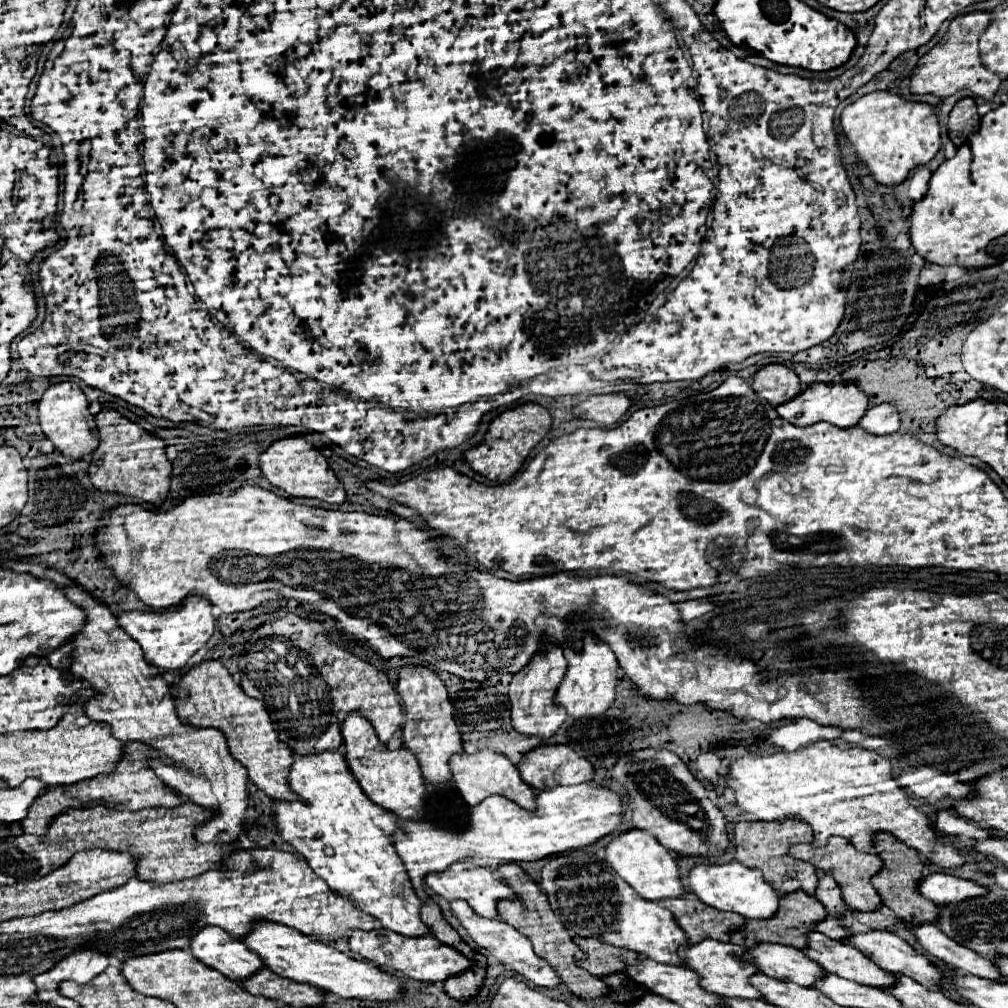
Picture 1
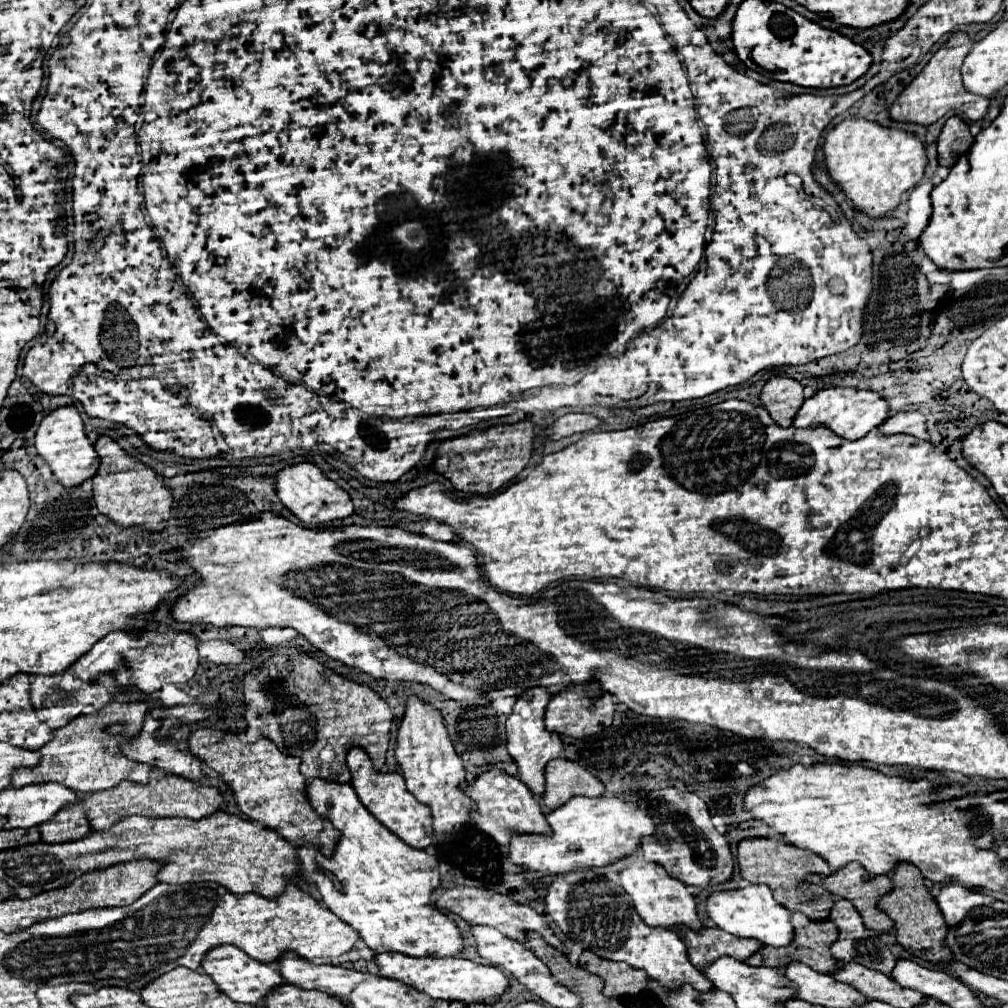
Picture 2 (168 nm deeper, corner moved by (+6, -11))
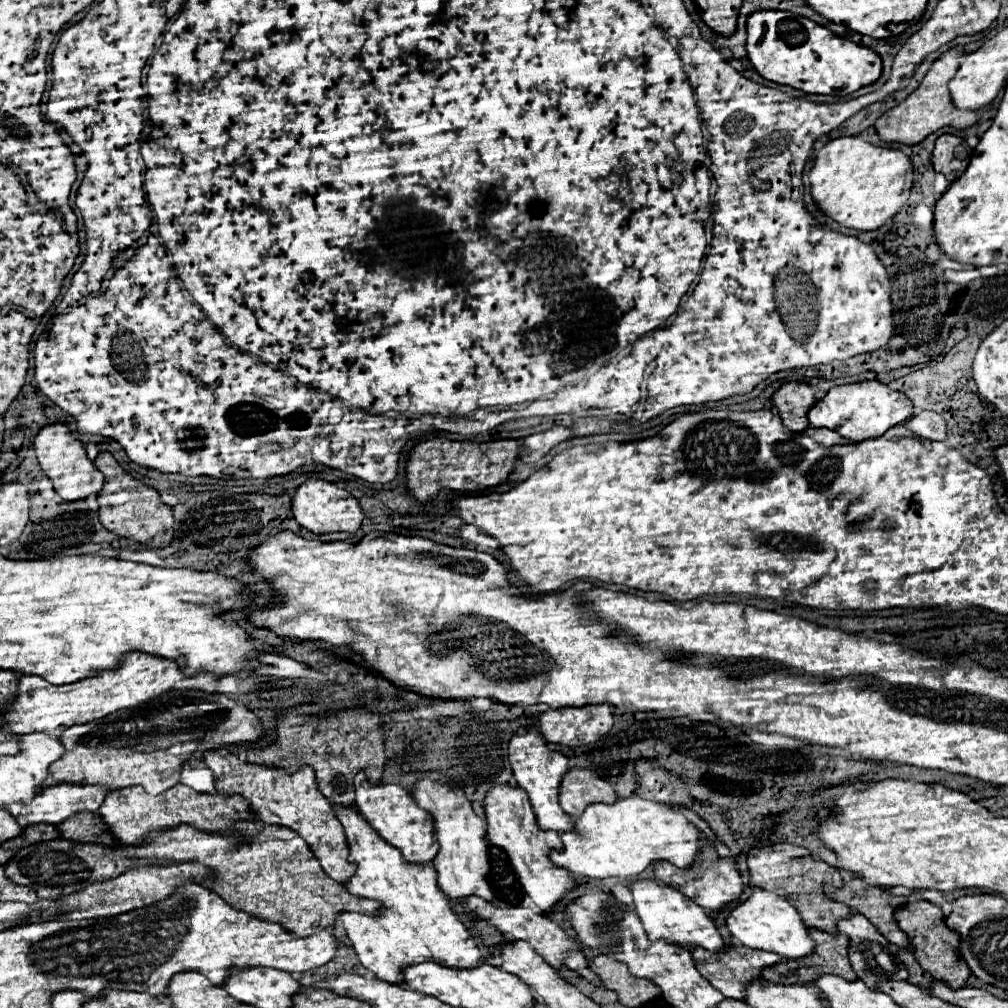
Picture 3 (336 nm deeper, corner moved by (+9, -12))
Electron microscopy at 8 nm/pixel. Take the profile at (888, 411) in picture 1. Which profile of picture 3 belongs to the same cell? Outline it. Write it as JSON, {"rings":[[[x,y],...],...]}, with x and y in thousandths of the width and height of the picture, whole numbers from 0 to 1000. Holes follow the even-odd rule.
{"rings":[[[915,408],[913,412],[907,412],[897,420],[903,428],[909,432],[915,432],[925,438],[937,438],[938,436],[938,418],[933,410],[929,408]]]}

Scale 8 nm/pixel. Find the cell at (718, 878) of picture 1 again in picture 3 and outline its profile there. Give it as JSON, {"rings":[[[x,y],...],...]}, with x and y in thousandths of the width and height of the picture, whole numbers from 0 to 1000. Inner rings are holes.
{"rings":[[[750,882],[742,894],[726,902],[724,910],[720,912],[720,920],[736,938],[744,941],[772,945],[778,951],[802,949],[804,945],[808,945],[808,939],[810,939],[796,908],[778,890],[758,882]]]}

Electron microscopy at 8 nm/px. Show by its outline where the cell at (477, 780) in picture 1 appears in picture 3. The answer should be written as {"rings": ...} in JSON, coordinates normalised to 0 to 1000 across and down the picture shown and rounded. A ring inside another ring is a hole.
{"rings":[[[492,779],[482,789],[480,803],[484,816],[484,834],[492,840],[500,840],[524,890],[534,898],[538,906],[548,906],[554,900],[554,896],[560,892],[560,888],[573,878],[567,866],[563,866],[563,862],[556,862],[546,854],[546,846],[558,844],[560,840],[556,828],[552,824],[538,824],[534,820],[524,789],[516,781]]]}

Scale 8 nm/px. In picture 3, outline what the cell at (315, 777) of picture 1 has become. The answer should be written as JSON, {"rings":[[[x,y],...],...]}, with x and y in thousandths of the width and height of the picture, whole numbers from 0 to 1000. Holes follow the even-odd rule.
{"rings":[[[333,799],[333,809],[343,822],[347,852],[351,852],[355,858],[353,868],[345,872],[343,882],[349,888],[373,892],[381,898],[377,908],[337,908],[357,955],[377,973],[391,977],[401,975],[401,959],[415,957],[419,953],[431,953],[450,961],[468,961],[476,957],[478,941],[446,902],[444,890],[433,876],[433,862],[429,858],[403,856],[397,844],[381,836],[377,828],[373,828],[373,824],[369,824],[367,818],[357,811],[357,807],[353,807],[353,803]]]}

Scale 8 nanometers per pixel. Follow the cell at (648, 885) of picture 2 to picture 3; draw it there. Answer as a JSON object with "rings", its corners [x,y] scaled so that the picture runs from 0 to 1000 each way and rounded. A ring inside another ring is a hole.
{"rings":[[[633,874],[627,878],[627,888],[629,888],[629,896],[631,896],[631,906],[639,918],[645,934],[659,932],[661,936],[667,936],[667,938],[675,938],[675,939],[683,939],[683,941],[696,939],[696,941],[702,941],[708,945],[714,945],[720,941],[716,928],[712,926],[704,908],[696,900],[687,896],[687,892],[683,892],[675,884],[671,884],[669,880],[655,878],[653,874]]]}

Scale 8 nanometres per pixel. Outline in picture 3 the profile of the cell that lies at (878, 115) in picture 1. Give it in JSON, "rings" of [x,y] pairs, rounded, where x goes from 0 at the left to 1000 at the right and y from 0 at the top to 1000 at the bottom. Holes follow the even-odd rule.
{"rings":[[[831,136],[812,150],[804,170],[804,191],[817,213],[825,215],[835,225],[857,231],[875,225],[899,203],[905,178],[905,162],[895,150],[867,146],[853,136]]]}

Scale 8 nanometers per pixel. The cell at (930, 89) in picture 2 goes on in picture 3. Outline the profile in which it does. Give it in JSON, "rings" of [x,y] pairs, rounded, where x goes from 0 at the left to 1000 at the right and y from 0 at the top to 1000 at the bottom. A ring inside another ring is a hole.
{"rings":[[[948,49],[938,51],[933,59],[929,59],[919,72],[913,86],[891,106],[883,108],[869,120],[871,136],[877,142],[895,142],[895,144],[911,144],[917,140],[923,132],[929,132],[935,126],[946,126],[946,128],[960,128],[966,122],[970,122],[968,110],[952,110],[950,106],[944,106],[944,98],[940,98],[940,80],[950,70],[952,64],[952,53]]]}

